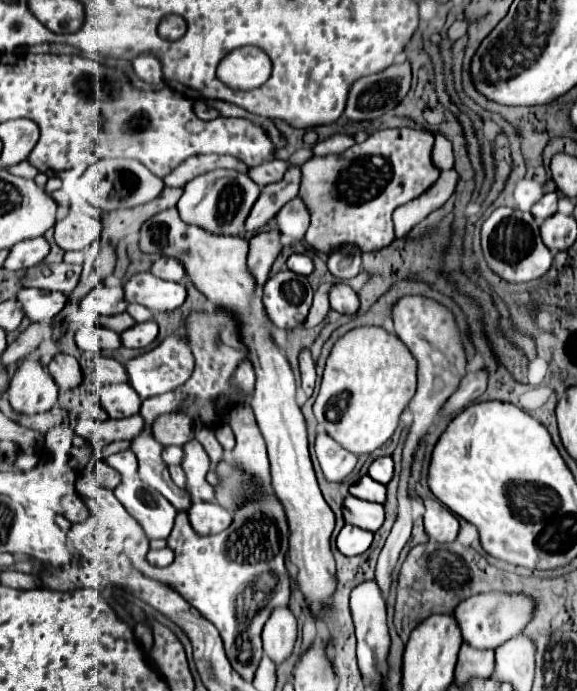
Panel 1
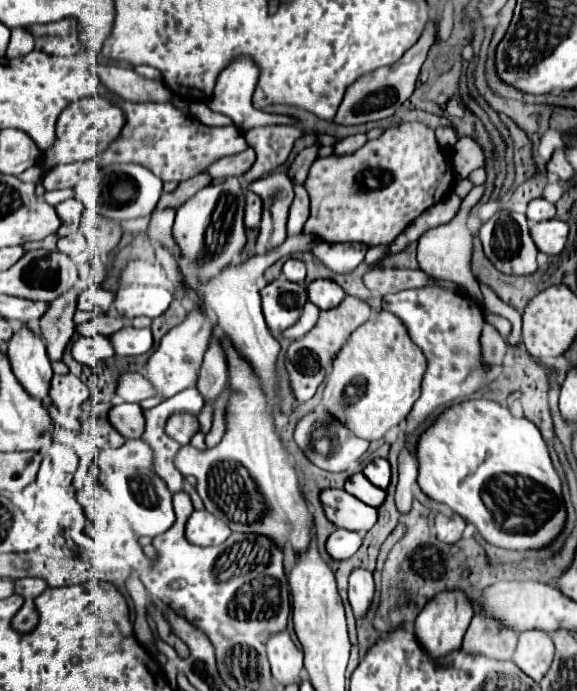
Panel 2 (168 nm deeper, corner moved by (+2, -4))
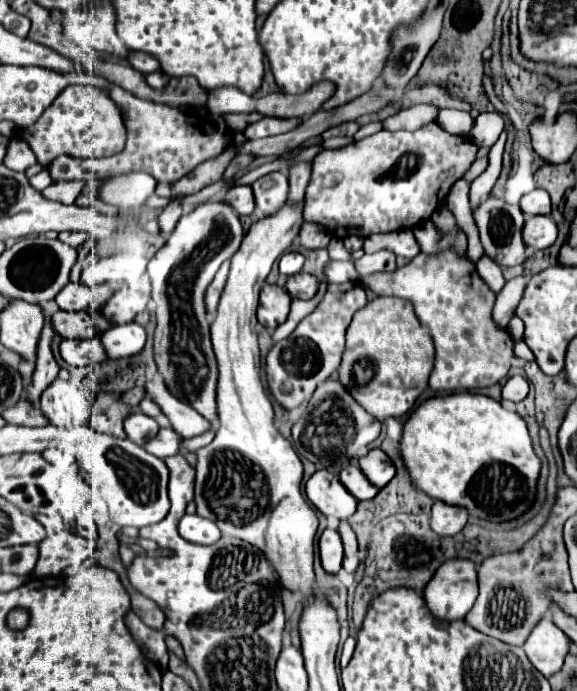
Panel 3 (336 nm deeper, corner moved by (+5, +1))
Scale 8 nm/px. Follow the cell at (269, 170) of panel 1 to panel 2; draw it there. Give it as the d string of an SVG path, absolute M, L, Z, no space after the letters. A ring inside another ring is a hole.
M282 171L266 175L248 185L248 191L260 195L264 201L264 213L256 243L266 251L280 247L286 239L286 219L290 203L294 199L292 187L292 181Z

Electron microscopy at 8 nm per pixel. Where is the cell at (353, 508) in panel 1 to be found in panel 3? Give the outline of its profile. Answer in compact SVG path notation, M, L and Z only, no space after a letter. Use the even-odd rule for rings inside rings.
M317 470L305 484L305 494L311 504L327 518L347 520L357 510L357 498L329 470Z

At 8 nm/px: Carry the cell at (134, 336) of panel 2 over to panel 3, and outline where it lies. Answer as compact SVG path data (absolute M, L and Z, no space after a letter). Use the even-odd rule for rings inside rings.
M135 322L111 326L101 334L101 344L105 346L107 358L135 356L145 346L145 328Z

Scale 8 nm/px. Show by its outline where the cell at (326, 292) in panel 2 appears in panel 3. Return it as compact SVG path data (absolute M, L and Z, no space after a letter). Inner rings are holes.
M305 272L289 276L285 282L285 290L291 294L291 298L303 298L303 300L313 298L317 292L317 286L319 286L317 278Z

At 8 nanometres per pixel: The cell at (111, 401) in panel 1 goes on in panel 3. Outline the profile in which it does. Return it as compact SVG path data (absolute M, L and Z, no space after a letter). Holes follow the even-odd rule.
M135 412L125 420L127 438L133 440L135 444L145 442L145 438L153 438L153 434L157 434L157 430L159 430L159 424L141 412Z

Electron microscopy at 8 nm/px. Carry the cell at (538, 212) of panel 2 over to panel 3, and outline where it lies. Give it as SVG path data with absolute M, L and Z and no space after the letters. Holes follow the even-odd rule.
M535 188L533 192L525 194L521 198L521 210L525 216L535 216L535 214L549 214L551 212L551 200L545 190Z

